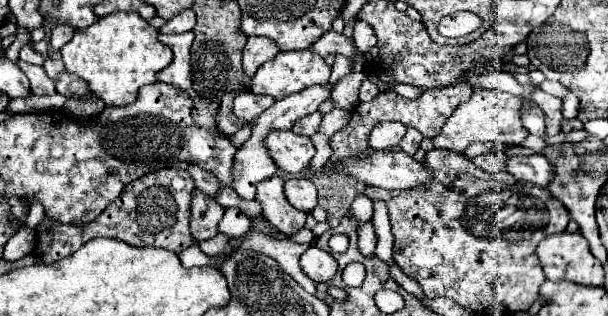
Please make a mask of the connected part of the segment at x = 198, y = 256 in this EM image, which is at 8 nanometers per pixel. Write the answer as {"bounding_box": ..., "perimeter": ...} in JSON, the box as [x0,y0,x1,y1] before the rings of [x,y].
{"bounding_box":[180,245,226,267],"perimeter":[[[192,245],[190,249],[184,249],[180,255],[180,263],[184,267],[196,267],[196,265],[212,265],[212,267],[218,267],[220,261],[224,261],[226,257],[224,255],[218,255],[218,257],[208,257],[200,251],[198,245]]]}

